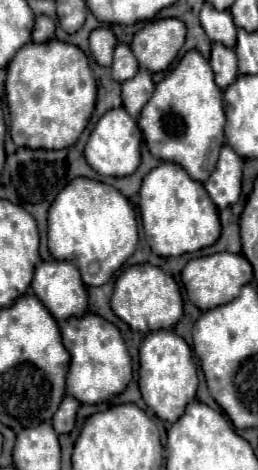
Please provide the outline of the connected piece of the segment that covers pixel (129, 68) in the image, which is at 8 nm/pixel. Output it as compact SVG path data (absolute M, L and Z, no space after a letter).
M118 43L116 49L114 49L114 63L112 63L112 77L116 81L124 81L124 79L130 79L132 75L136 75L138 71L138 63L136 63L136 57L132 55L132 49L130 45L124 45L124 43Z

